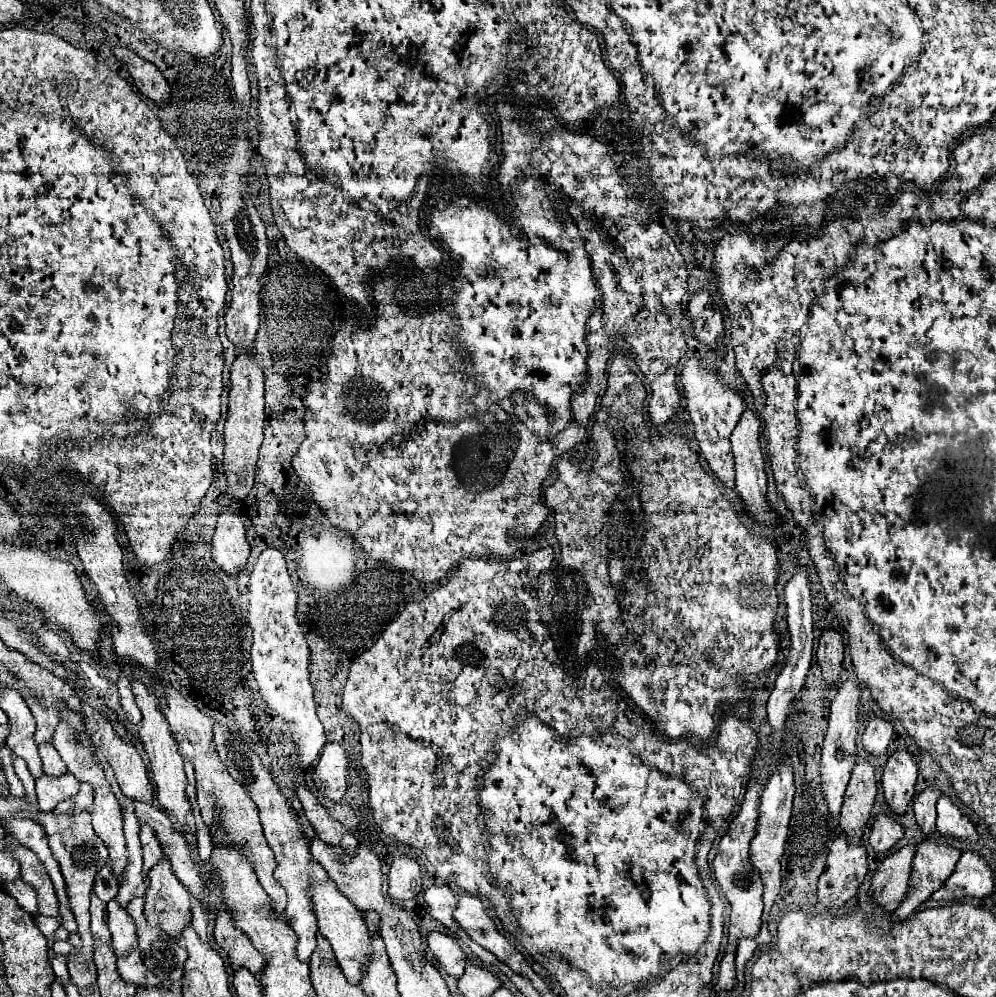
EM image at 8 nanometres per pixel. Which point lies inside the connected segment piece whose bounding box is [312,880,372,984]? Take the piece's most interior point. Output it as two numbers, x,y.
338,920

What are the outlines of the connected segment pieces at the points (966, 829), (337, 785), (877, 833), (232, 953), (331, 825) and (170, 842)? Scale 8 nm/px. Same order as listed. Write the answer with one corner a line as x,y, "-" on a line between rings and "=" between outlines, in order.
942,796
938,800
936,828
942,836
952,836
952,838
970,840
970,842
978,840
978,834
976,834
972,822
970,822
970,818
962,810
958,810
958,806
954,806
952,800
946,798
946,796
=
332,742
324,748
324,756
320,756
318,766
312,770
312,782
322,796
340,802
346,792
346,772
348,756
338,742
=
878,814
878,818
872,824
868,842
874,848
874,852
882,854
882,852
888,852
902,838
902,834
904,834
904,830
896,822
896,816
892,816
892,814
=
220,910
216,914
216,926
214,926
214,940
220,950
226,952
230,958
232,970
246,968
252,974
258,974
264,966
264,956
250,944
248,936
244,932
234,930
230,914
226,910
=
298,776
298,782
300,782
300,786
298,786
298,798
300,798
302,806
304,806
306,818
310,820
310,824
316,830
318,840
326,842
328,846
342,848
344,850
342,860
348,862
350,856
356,852
356,838
340,822
336,822
334,818
328,816
328,812
318,804
318,798
304,786
304,782
302,782
300,776
=
138,800
132,802
134,802
134,814
138,818
138,824
152,826
152,832
158,838
162,852
170,860
176,878
190,890
194,898
202,898
202,890
206,884
200,876
198,866
192,860
192,850
184,840
184,834
170,822
170,818
158,806
144,804

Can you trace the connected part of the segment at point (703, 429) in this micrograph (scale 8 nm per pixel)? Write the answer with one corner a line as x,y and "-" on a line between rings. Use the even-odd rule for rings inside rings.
698,358
686,360
684,370
682,370
682,384
684,384
684,396
688,400
690,416
694,420
694,430
696,430
696,440
700,444
700,450
704,458
708,460
712,472
722,480
722,458
724,456
732,458
730,436
744,412
742,398
728,386
722,386
720,376
716,372
704,370

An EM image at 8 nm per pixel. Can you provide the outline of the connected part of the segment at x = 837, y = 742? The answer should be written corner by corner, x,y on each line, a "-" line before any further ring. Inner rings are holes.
852,680
842,682
838,688
836,698
830,706
830,718
828,718
828,732
822,746
822,760
820,760
820,788
824,794
824,800
828,804
828,810
838,816
842,808
844,790
850,780
850,772
856,766
856,734
858,734
858,698
860,698
860,686

